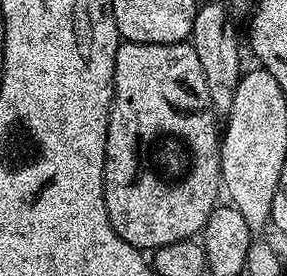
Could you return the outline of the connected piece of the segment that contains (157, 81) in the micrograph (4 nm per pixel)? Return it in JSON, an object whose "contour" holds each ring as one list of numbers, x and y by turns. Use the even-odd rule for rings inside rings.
{"contour":[[121,41,116,53,114,68,114,84,112,85,112,111,108,117,108,135,106,136,106,156,104,157,104,199,106,212,110,216,110,224,122,240,136,246,142,252,151,252,166,244,181,242,187,238,195,239,201,233,210,216,210,212,218,205,222,194,220,181,220,140,221,127,216,127,218,115,210,104,210,92,206,89,206,75,202,72,202,63,198,60,198,52,187,41,174,44,142,44,141,42]]}

